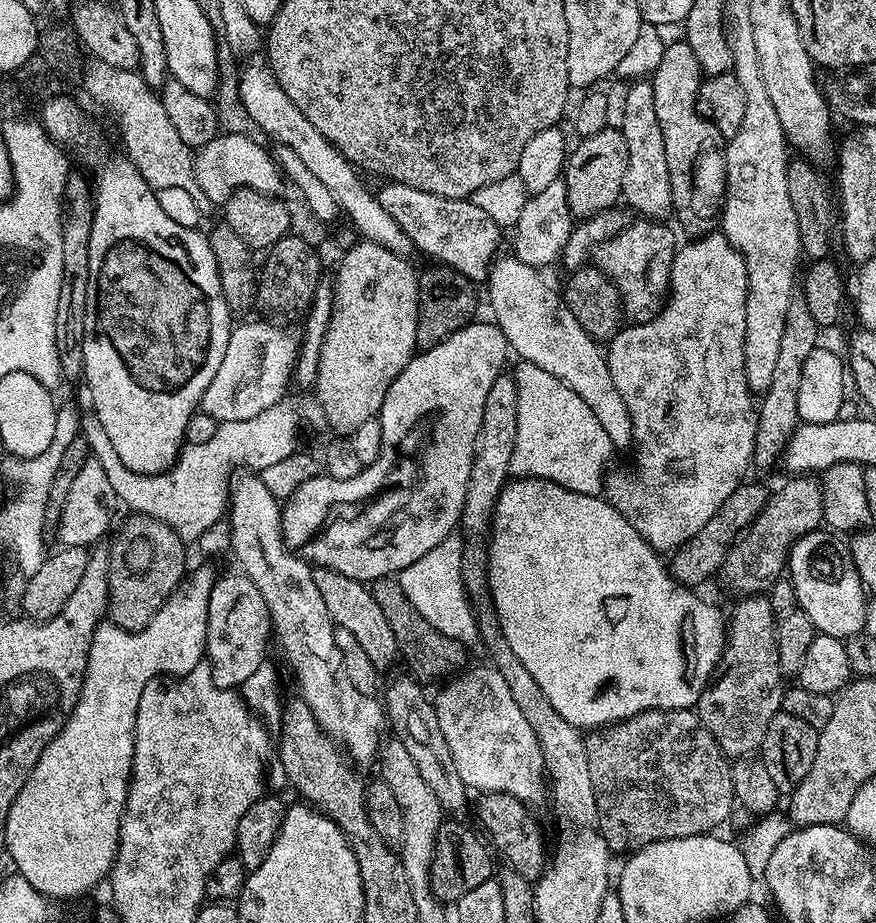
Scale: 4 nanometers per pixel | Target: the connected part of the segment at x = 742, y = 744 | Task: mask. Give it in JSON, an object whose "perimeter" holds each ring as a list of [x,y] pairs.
{"perimeter":[[[764,594],[746,596],[737,599],[736,609],[732,612],[732,620],[726,624],[726,643],[724,652],[716,664],[712,679],[702,690],[700,701],[694,706],[700,721],[714,734],[721,753],[728,758],[744,758],[759,749],[762,738],[766,734],[766,726],[770,726],[770,718],[781,711],[780,703],[786,689],[778,662],[778,646],[776,645],[776,621],[769,597]]]}

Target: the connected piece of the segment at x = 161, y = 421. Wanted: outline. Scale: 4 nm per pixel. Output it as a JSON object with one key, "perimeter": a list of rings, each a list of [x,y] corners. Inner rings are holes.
{"perimeter":[[[126,155],[110,156],[101,162],[100,169],[96,172],[96,180],[94,176],[94,215],[90,230],[90,290],[86,294],[82,380],[88,383],[88,392],[92,395],[91,411],[96,412],[102,422],[115,453],[126,467],[142,475],[158,475],[167,471],[175,462],[176,456],[185,445],[186,422],[190,422],[192,415],[197,412],[202,394],[206,394],[206,386],[210,386],[214,374],[218,374],[218,366],[222,366],[222,357],[226,355],[226,342],[234,327],[234,320],[220,285],[219,268],[211,242],[204,232],[200,232],[202,231],[196,228],[180,226],[162,210],[158,204],[156,190],[147,184]]]}

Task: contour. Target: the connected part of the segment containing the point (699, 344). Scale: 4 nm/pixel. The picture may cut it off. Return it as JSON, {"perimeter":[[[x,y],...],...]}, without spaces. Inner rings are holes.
{"perimeter":[[[716,230],[677,247],[664,309],[650,322],[621,327],[615,338],[607,341],[610,378],[632,415],[636,472],[611,473],[603,491],[608,503],[626,517],[655,552],[671,553],[694,538],[714,518],[714,510],[747,477],[748,467],[753,467],[758,404],[748,384],[744,361],[747,297],[746,262],[723,231]]]}

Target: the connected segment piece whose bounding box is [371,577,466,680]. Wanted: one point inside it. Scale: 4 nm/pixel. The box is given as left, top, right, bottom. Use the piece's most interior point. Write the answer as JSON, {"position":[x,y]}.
{"position":[429,655]}

